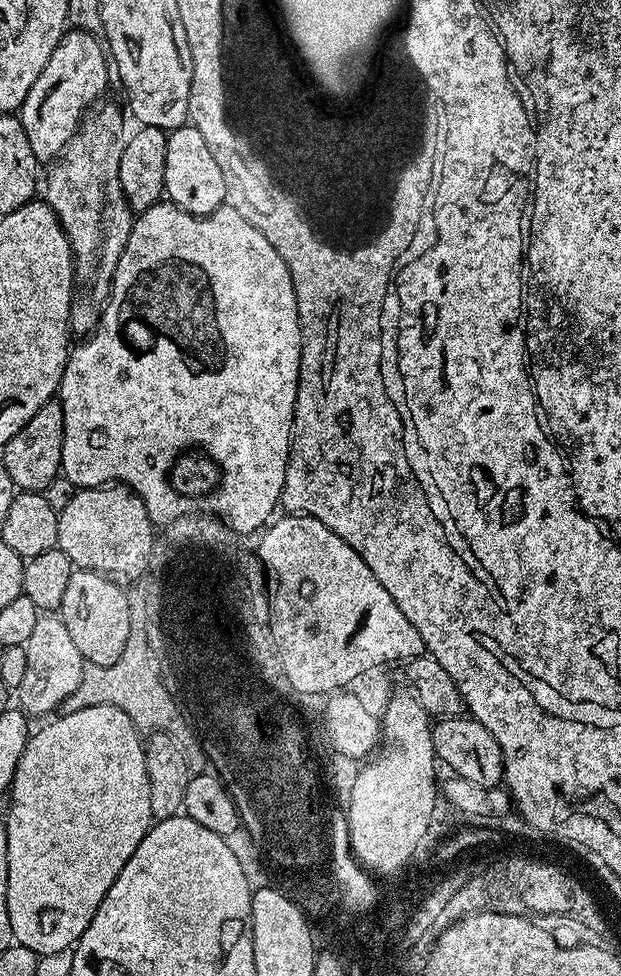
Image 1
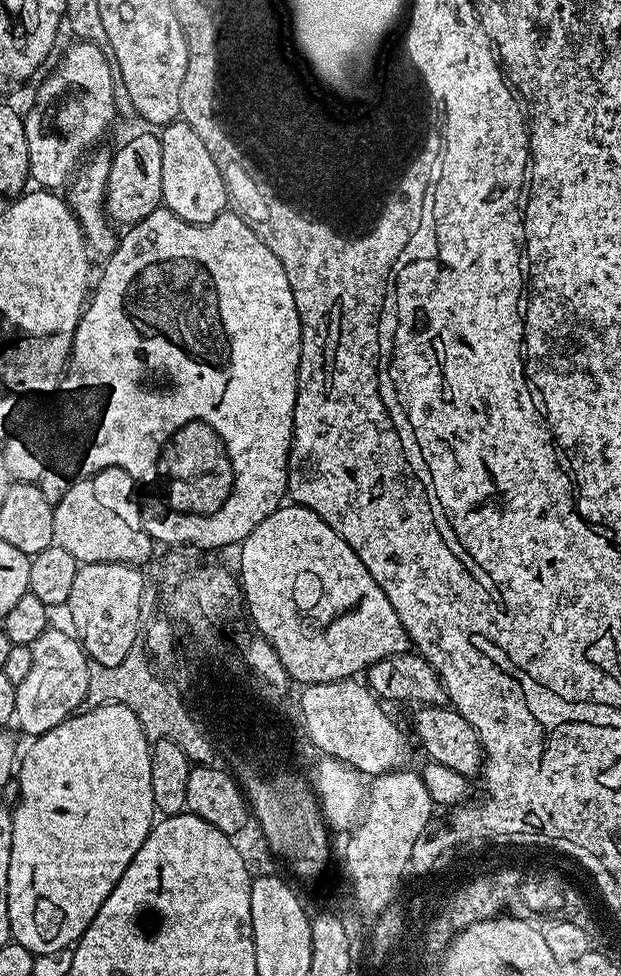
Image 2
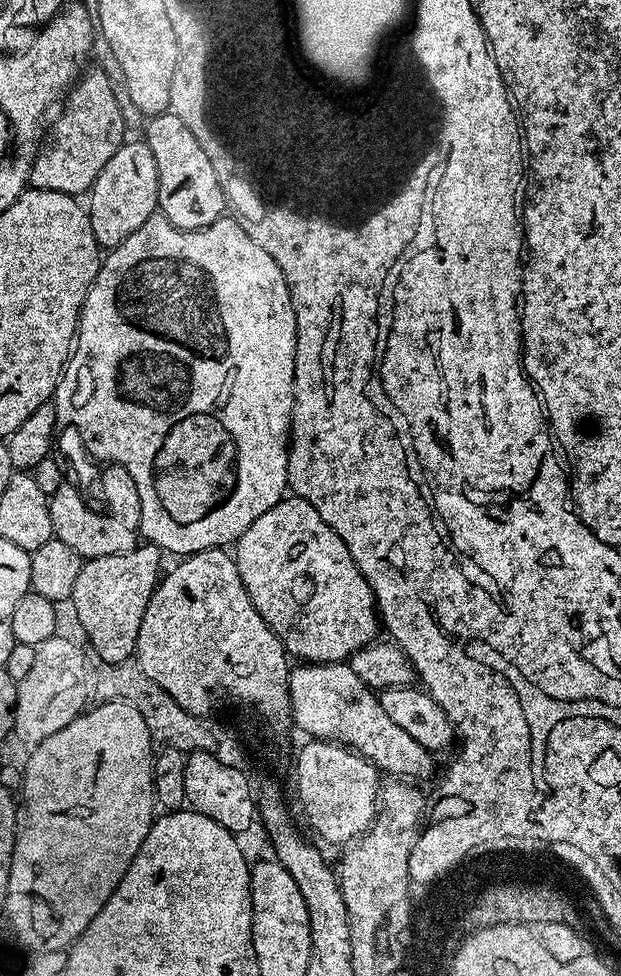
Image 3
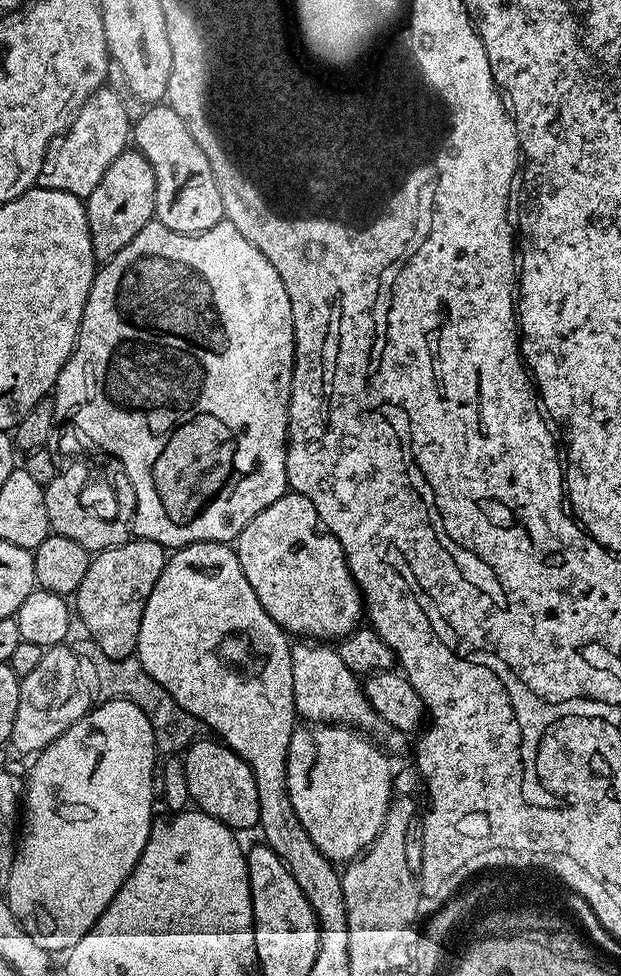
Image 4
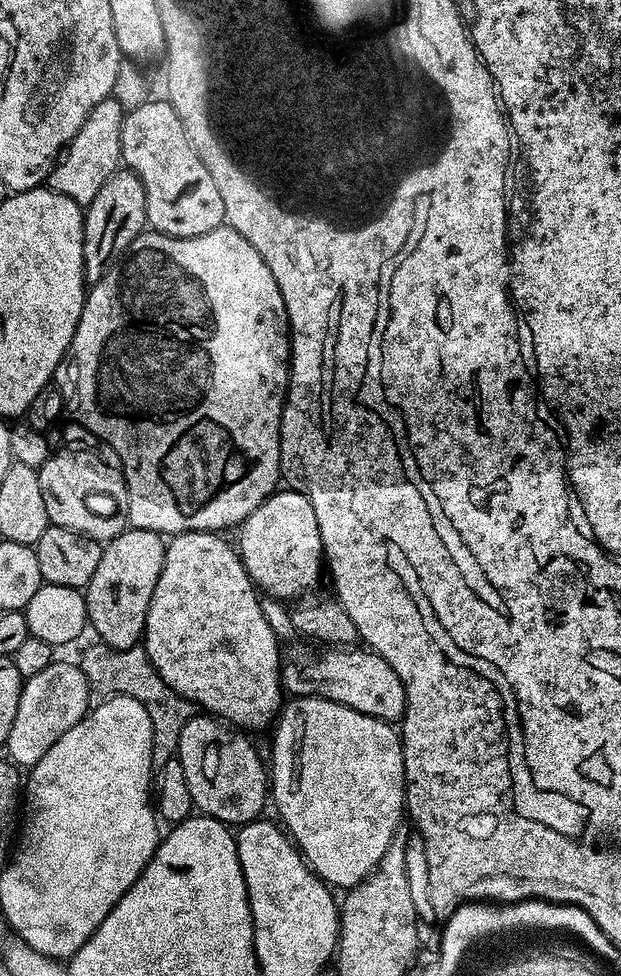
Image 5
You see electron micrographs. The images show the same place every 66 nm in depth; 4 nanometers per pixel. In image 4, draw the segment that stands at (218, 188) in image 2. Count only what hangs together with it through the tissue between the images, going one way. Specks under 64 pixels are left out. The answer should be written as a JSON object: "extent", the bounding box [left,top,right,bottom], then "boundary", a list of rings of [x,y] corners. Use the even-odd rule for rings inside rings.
{"extent":[130,103,226,234],"boundary":[[[167,103],[148,106],[140,117],[135,117],[130,136],[135,151],[141,152],[154,172],[155,219],[170,231],[190,234],[210,230],[219,224],[226,213],[222,206],[222,194],[218,194],[218,182],[210,170],[202,146],[190,134],[186,122]]]}

